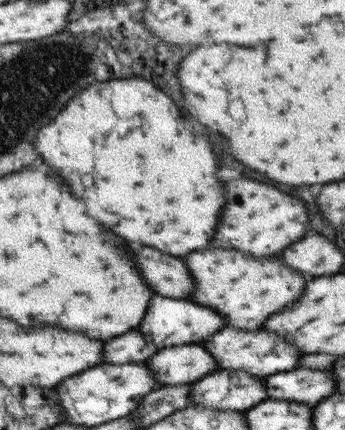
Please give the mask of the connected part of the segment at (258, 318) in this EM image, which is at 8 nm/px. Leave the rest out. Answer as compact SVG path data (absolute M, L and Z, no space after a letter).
M208 250L194 252L184 258L196 278L196 288L190 294L190 301L210 307L224 315L226 326L245 331L260 329L260 326L274 314L290 308L304 292L308 277L286 266L276 255L266 258L246 256L240 250Z

